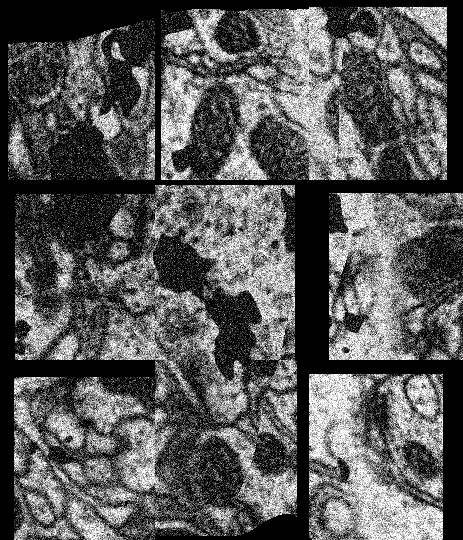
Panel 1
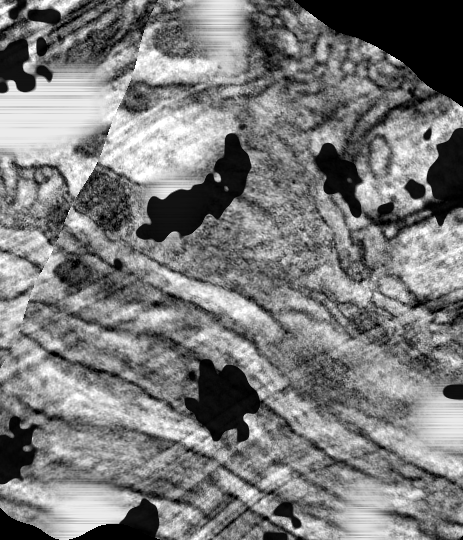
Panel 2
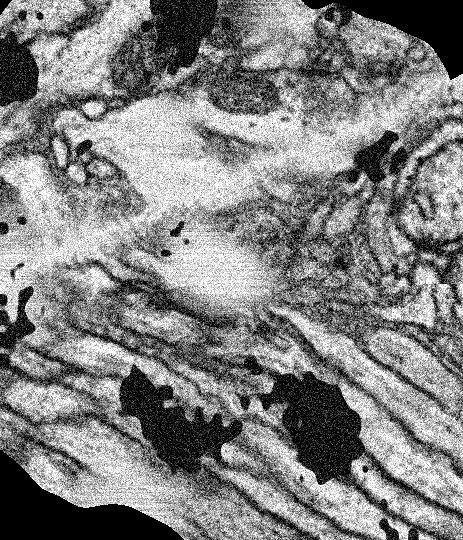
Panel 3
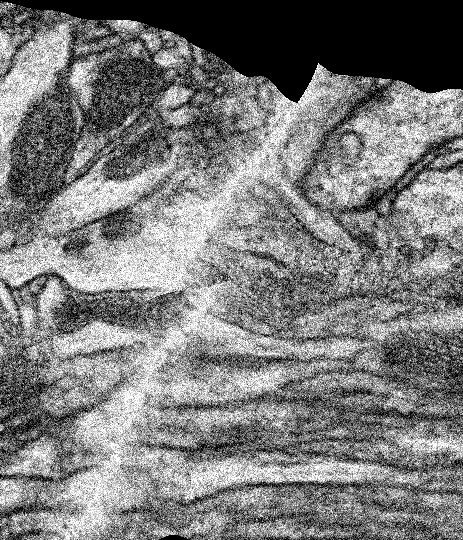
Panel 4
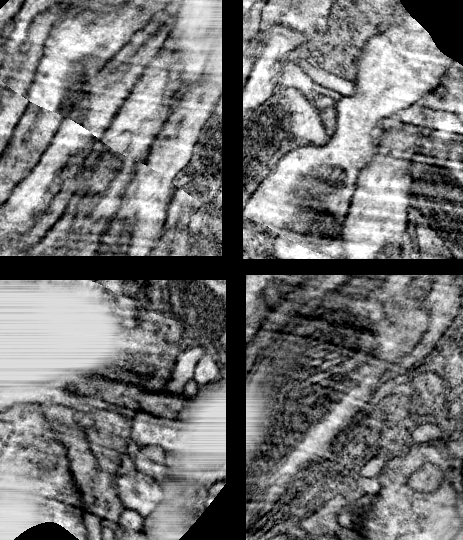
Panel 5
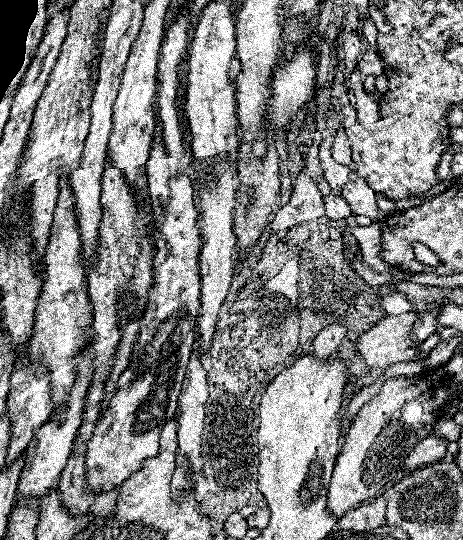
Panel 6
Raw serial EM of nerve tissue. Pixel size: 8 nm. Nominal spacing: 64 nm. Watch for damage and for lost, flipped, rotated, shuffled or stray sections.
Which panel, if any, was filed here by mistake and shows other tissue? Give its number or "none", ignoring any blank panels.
1

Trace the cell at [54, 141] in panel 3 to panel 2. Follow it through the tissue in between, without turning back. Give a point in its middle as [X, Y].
[6, 165]

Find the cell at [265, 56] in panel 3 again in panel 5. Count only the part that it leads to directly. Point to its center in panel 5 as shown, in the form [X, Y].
[206, 369]

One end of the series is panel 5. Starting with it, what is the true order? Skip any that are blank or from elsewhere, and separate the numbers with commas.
5, 4, 2, 6, 3

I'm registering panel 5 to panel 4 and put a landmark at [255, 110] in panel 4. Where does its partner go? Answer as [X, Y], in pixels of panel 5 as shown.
[147, 437]

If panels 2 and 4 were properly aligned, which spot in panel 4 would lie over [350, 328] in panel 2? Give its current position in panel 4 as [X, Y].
[453, 307]

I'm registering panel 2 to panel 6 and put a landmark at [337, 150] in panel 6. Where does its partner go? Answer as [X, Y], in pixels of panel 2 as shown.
[390, 292]

